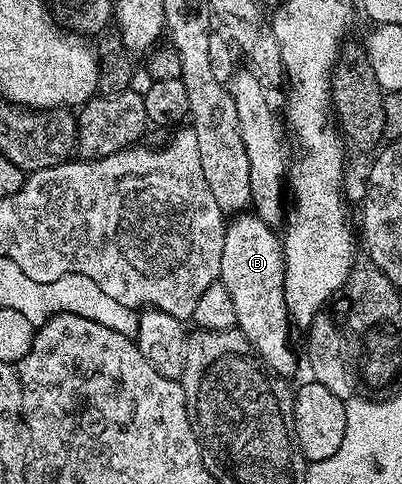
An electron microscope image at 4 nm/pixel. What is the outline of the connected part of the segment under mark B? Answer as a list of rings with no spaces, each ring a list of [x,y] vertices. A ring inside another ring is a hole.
[[[239,214],[227,224],[225,246],[221,250],[219,280],[233,294],[237,309],[236,325],[254,346],[264,364],[276,376],[291,378],[295,372],[295,352],[291,349],[293,321],[287,315],[283,245],[281,236],[272,225],[254,214]]]

